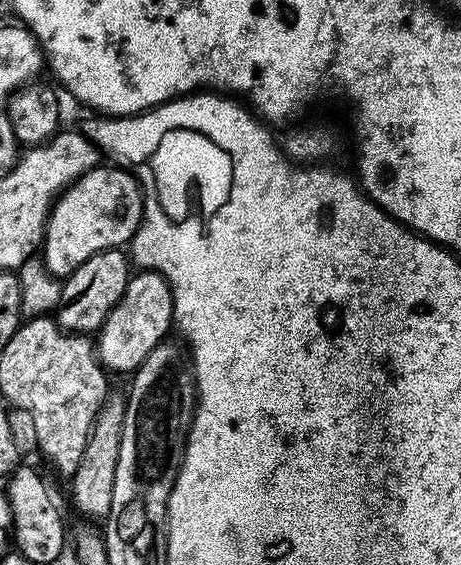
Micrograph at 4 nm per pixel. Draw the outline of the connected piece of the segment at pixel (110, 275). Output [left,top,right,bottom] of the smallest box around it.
[56,248,131,334]

